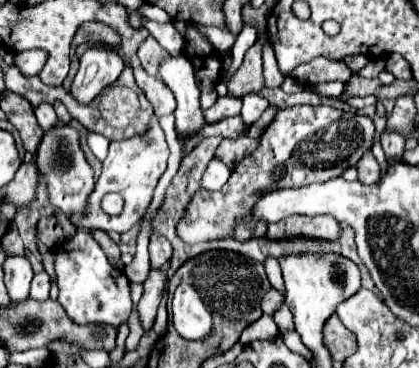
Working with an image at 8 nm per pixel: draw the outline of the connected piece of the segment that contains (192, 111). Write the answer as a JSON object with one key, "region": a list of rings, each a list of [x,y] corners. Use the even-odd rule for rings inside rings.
{"region":[[[169,56],[159,64],[159,76],[175,94],[177,100],[175,130],[177,138],[185,142],[205,124],[203,110],[199,106],[199,88],[193,74],[193,66],[185,56]]]}

